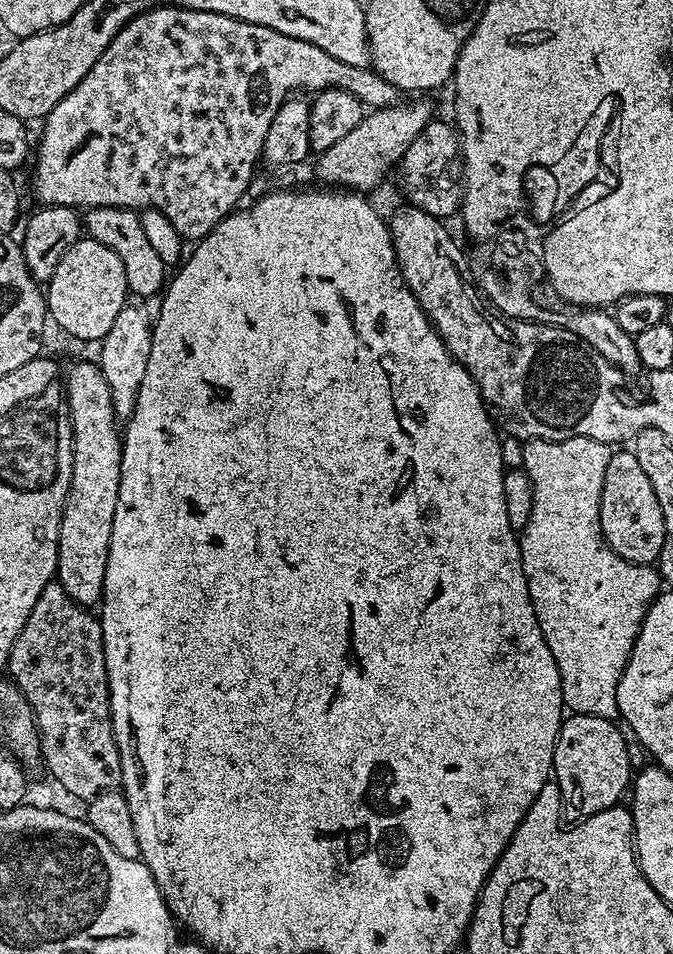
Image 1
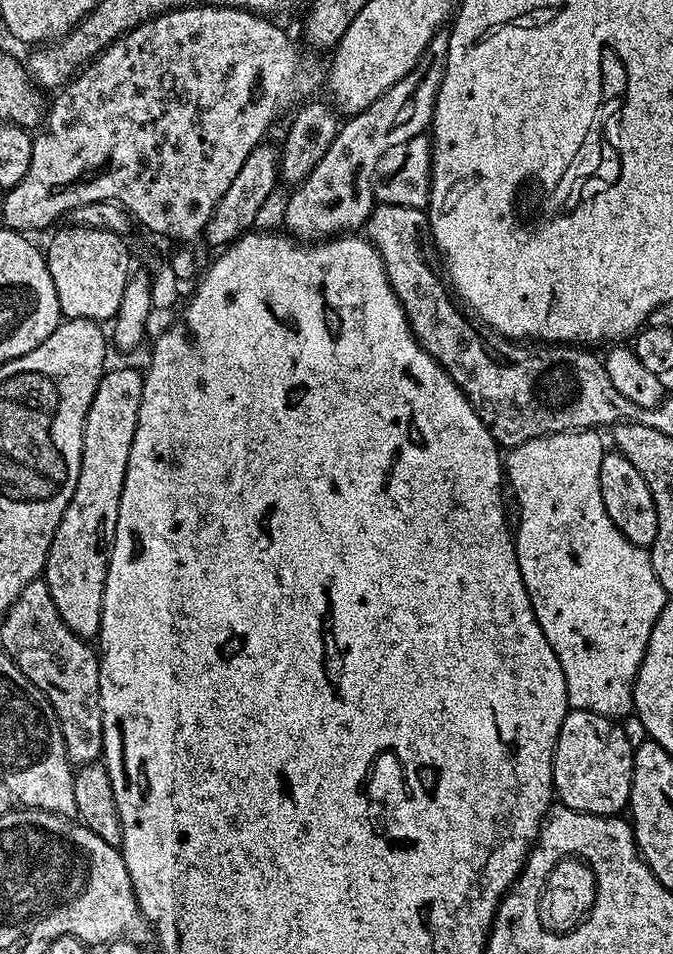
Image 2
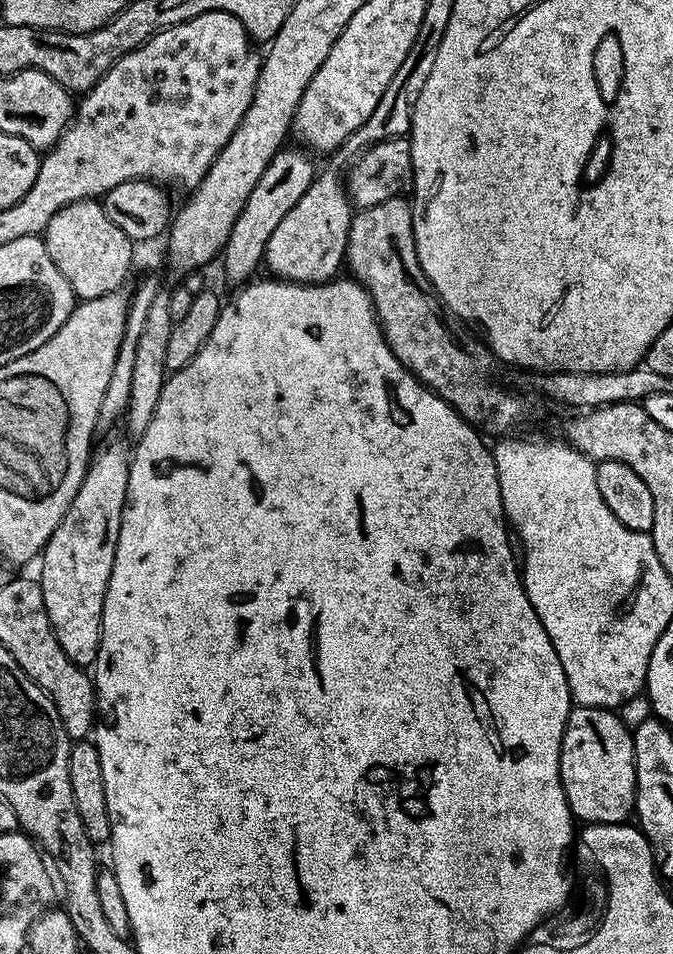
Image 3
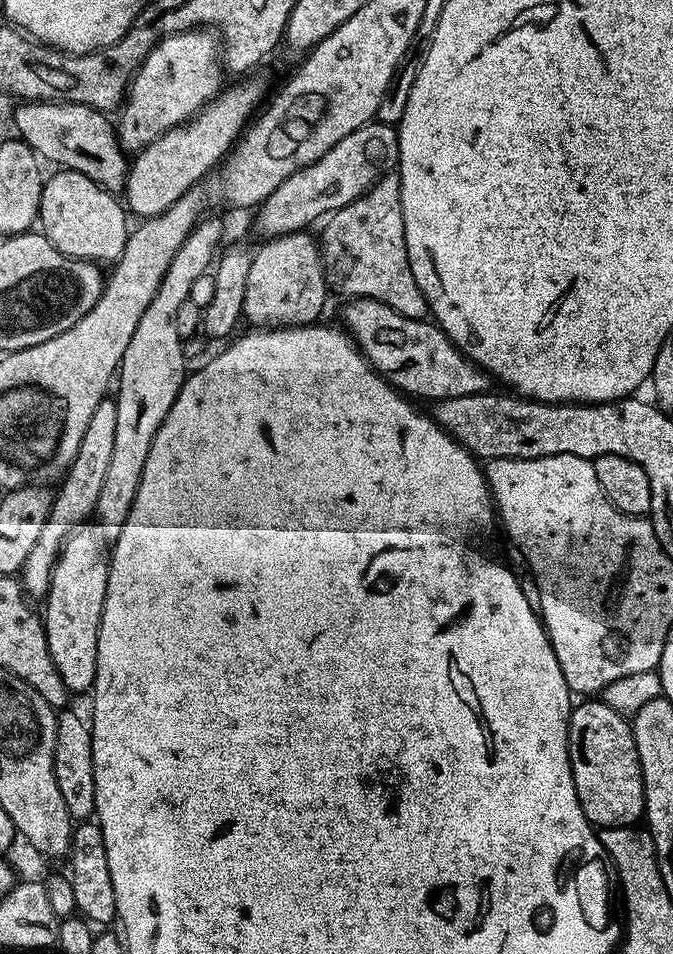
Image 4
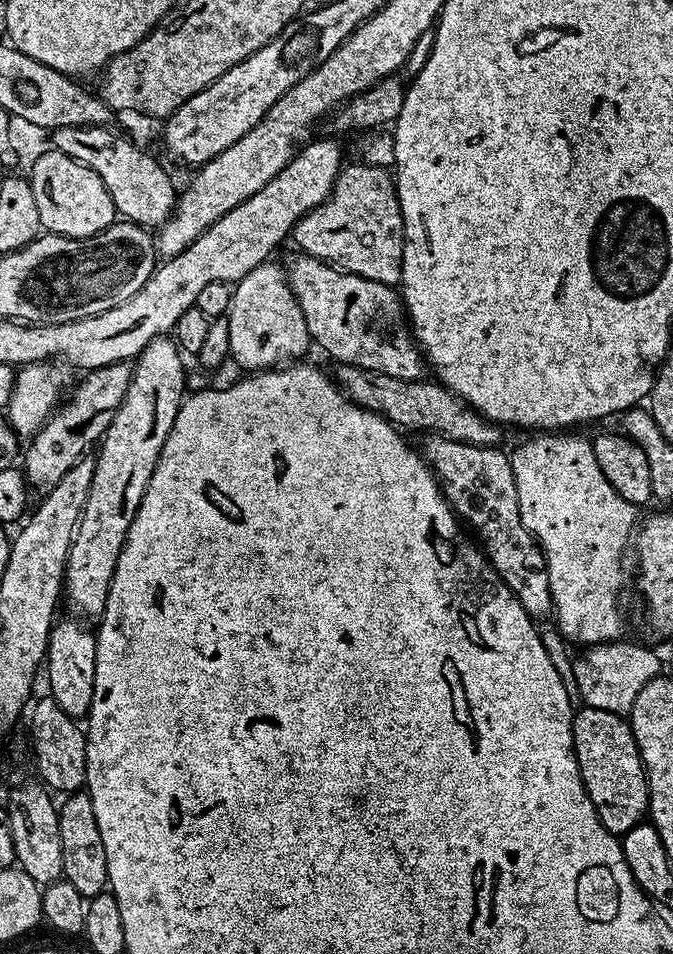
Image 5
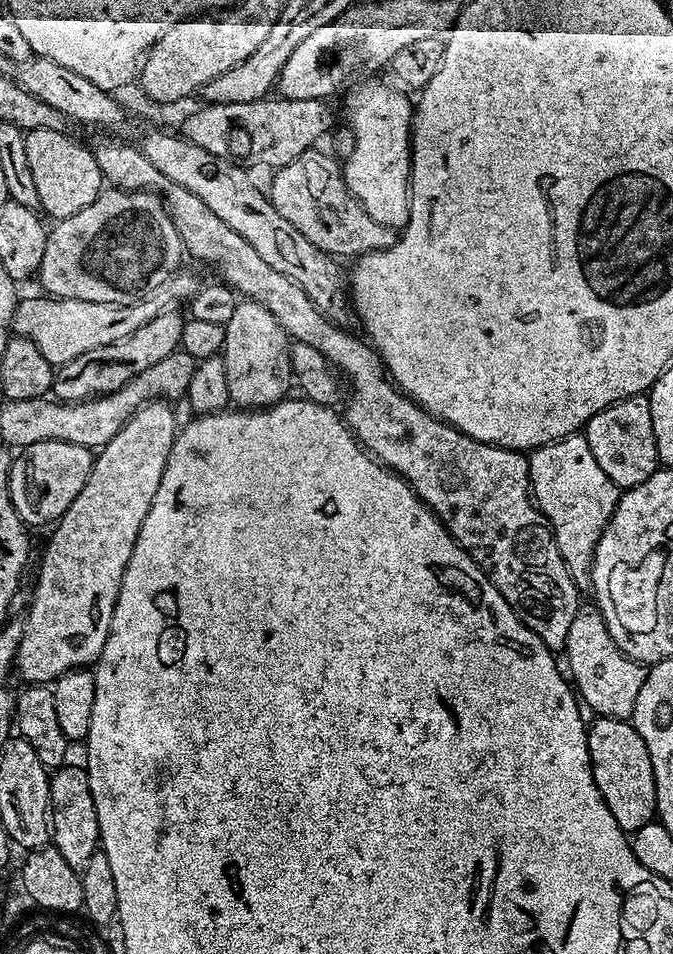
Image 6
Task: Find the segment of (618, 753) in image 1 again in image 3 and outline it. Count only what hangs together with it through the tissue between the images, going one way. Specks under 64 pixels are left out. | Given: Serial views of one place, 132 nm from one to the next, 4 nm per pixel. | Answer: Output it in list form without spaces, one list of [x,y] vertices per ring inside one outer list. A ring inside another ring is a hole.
[[[573,707],[560,747],[560,781],[566,802],[577,820],[622,824],[633,815],[636,807],[636,759],[632,732],[615,711]]]

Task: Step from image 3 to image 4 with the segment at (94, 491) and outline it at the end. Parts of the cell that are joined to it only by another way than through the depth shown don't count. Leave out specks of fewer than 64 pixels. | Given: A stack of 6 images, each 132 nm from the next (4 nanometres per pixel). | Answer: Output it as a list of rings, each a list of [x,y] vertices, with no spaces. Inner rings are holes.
[[[85,522],[73,528],[60,547],[60,557],[56,560],[48,594],[43,601],[42,619],[46,642],[50,646],[50,658],[54,666],[58,666],[58,674],[72,694],[91,693],[96,680],[98,630],[106,602],[109,559],[109,545],[95,523]]]

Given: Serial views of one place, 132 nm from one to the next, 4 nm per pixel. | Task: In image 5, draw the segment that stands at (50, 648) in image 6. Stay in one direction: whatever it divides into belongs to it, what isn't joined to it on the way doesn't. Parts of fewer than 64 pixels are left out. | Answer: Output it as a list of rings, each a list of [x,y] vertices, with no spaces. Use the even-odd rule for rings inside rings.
[[[161,338],[147,344],[134,361],[126,398],[112,415],[110,426],[99,441],[100,453],[94,456],[96,465],[94,482],[90,482],[90,498],[86,498],[64,571],[63,595],[81,612],[81,617],[104,615],[114,566],[118,566],[118,554],[122,554],[134,514],[186,396],[183,359],[175,339]]]

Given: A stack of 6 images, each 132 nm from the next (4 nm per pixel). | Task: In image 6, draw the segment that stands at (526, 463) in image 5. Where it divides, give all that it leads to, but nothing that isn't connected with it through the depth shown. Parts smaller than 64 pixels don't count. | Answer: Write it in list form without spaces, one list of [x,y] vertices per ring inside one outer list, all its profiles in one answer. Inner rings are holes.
[[[573,434],[550,442],[541,448],[533,448],[527,453],[527,457],[528,473],[532,483],[532,499],[552,527],[558,550],[570,574],[576,579],[577,585],[587,585],[592,571],[592,552],[614,514],[616,503],[620,500],[621,489],[617,488],[614,482],[610,482],[610,478],[606,478],[602,466],[598,466],[593,452],[590,451],[590,442],[586,442],[583,434]]]

